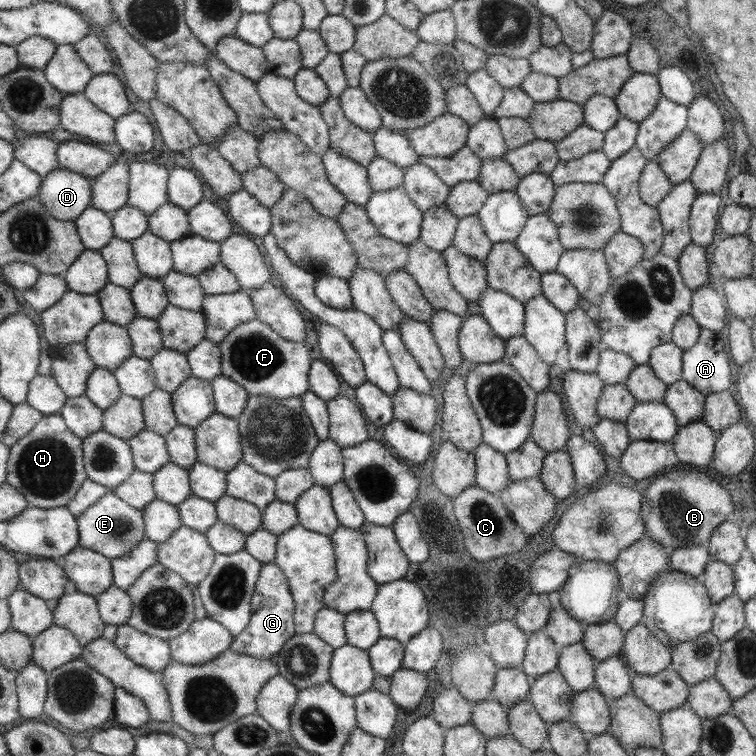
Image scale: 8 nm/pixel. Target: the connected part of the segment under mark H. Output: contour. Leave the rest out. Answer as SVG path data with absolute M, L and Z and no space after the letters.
M47 415L25 438L11 447L6 482L39 508L66 507L88 479L84 462L84 438L67 426L63 415Z

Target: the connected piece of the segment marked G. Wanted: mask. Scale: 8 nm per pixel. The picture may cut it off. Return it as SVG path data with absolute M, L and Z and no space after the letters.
M274 562L264 563L262 572L252 598L252 617L250 625L234 637L230 650L241 654L249 654L259 659L275 659L281 649L296 634L296 602L290 589L286 574Z

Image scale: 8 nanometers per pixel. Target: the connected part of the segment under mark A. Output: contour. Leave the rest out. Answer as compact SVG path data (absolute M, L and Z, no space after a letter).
M700 329L695 344L682 350L681 379L704 395L727 390L731 384L731 366L725 348L717 333Z

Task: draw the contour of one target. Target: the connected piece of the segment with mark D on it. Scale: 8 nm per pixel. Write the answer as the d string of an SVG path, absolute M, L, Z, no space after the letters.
M60 166L44 178L38 197L53 218L76 222L92 207L93 186L93 180Z

